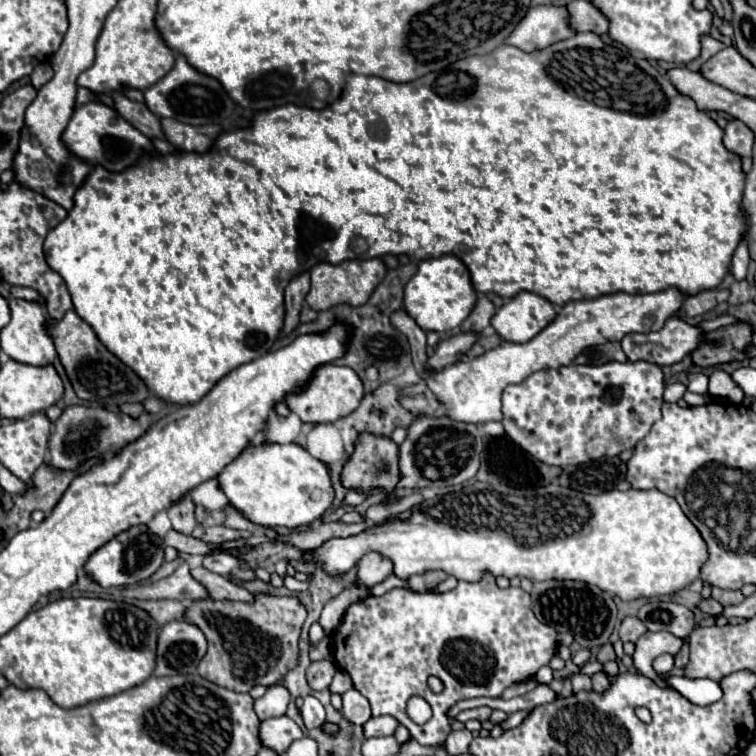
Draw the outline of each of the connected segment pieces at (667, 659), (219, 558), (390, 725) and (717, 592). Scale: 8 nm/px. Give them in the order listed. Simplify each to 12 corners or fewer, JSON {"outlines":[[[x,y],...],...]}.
{"outlines":[[[659,655],[653,669],[659,675],[667,675],[673,669],[671,655]],[[205,555],[203,567],[217,575],[231,575],[241,559],[227,555]],[[389,715],[371,717],[363,725],[363,735],[393,735],[397,721]],[[713,589],[711,597],[723,607],[739,605],[741,591]]]}

